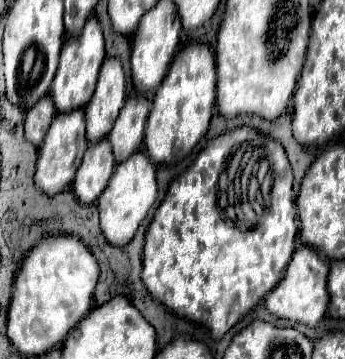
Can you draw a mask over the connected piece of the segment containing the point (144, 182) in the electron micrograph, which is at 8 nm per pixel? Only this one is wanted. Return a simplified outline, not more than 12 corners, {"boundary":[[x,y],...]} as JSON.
{"boundary":[[140,150],[98,198],[108,242],[126,246],[156,202],[156,166]]}

